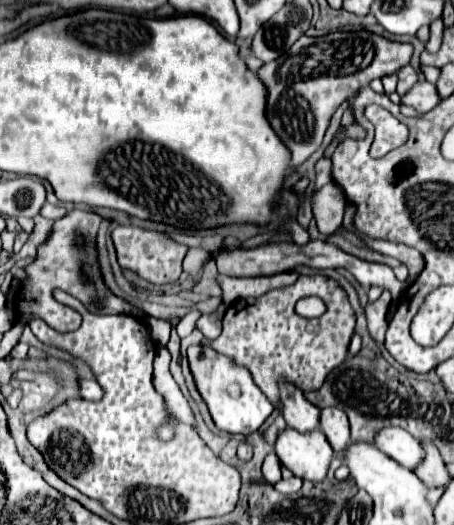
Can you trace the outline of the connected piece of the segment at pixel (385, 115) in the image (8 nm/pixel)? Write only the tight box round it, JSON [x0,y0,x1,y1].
[364,104,408,158]

